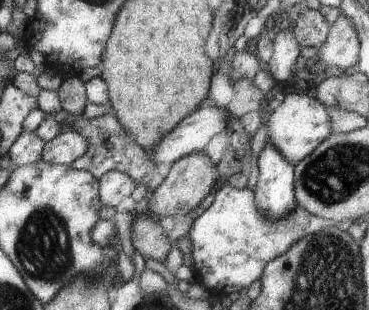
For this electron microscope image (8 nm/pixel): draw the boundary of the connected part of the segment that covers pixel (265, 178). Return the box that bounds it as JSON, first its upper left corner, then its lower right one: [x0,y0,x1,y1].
[255,143,298,221]

